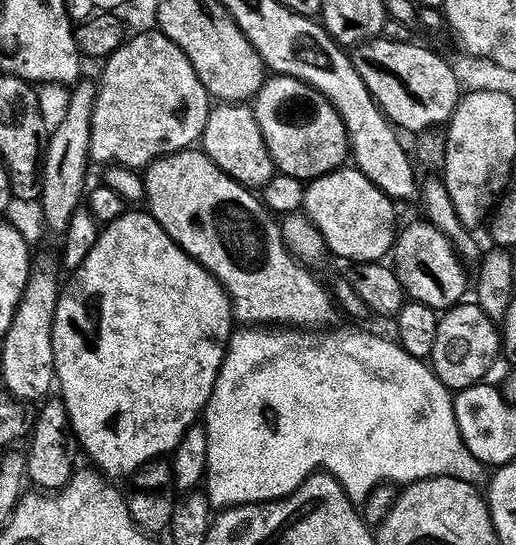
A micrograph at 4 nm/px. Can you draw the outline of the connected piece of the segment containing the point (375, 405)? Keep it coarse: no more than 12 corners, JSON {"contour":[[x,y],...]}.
{"contour":[[359,327],[232,332],[205,410],[216,510],[320,471],[485,466],[432,366]]}

